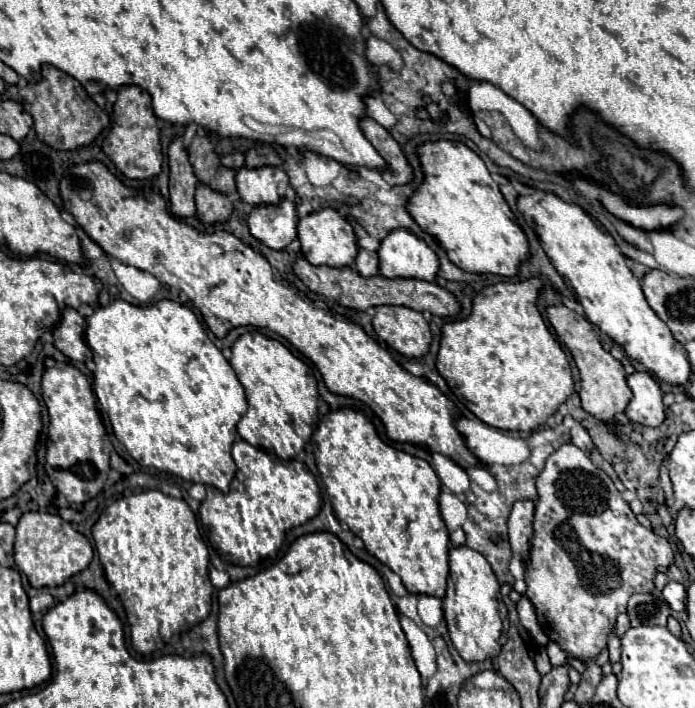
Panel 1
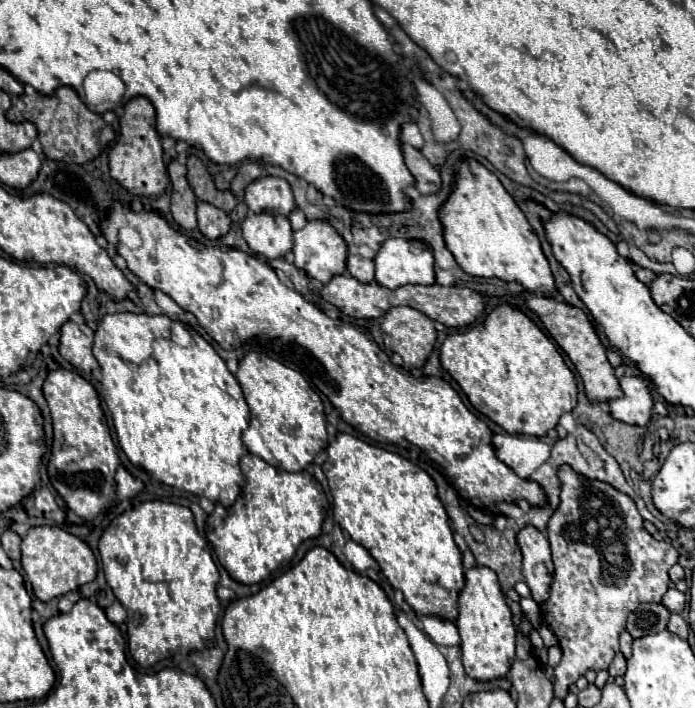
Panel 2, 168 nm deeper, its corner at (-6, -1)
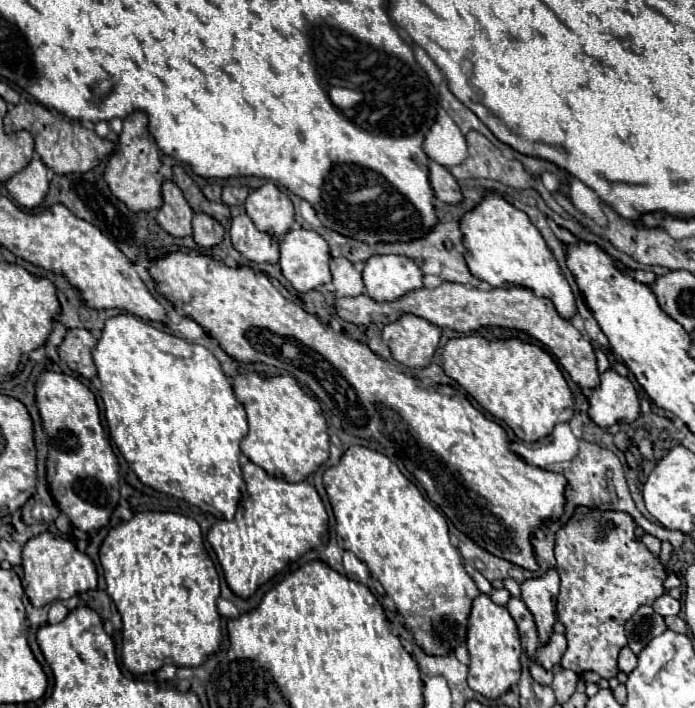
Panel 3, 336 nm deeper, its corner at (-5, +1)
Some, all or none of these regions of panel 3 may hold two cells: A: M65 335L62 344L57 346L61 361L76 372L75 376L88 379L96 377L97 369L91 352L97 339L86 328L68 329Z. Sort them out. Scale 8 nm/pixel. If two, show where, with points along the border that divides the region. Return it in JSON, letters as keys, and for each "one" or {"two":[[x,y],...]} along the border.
{"A":"one"}

